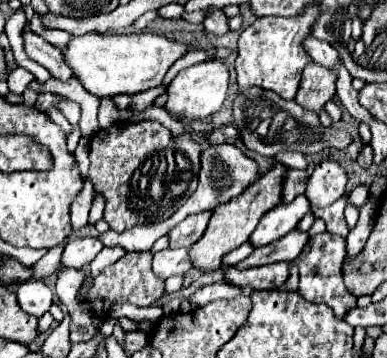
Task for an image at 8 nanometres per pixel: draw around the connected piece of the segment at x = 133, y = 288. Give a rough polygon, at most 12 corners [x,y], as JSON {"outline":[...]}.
{"outline":[[125,253],[83,299],[107,317],[115,303],[153,305],[165,279],[153,253]]}

